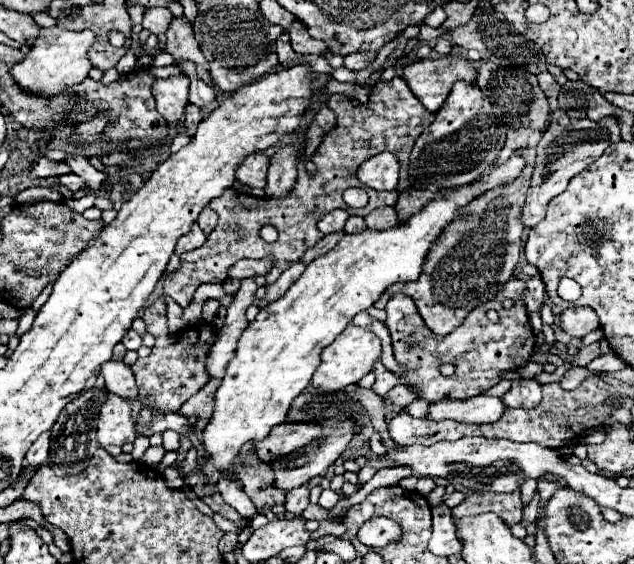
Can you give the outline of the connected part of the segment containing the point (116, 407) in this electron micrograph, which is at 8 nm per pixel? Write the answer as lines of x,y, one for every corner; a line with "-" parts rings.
116,394
108,396
108,400
100,408
98,430
96,430
96,438
102,448
112,444
122,446
126,442
134,442
136,430
130,420
130,412
132,408
124,398

